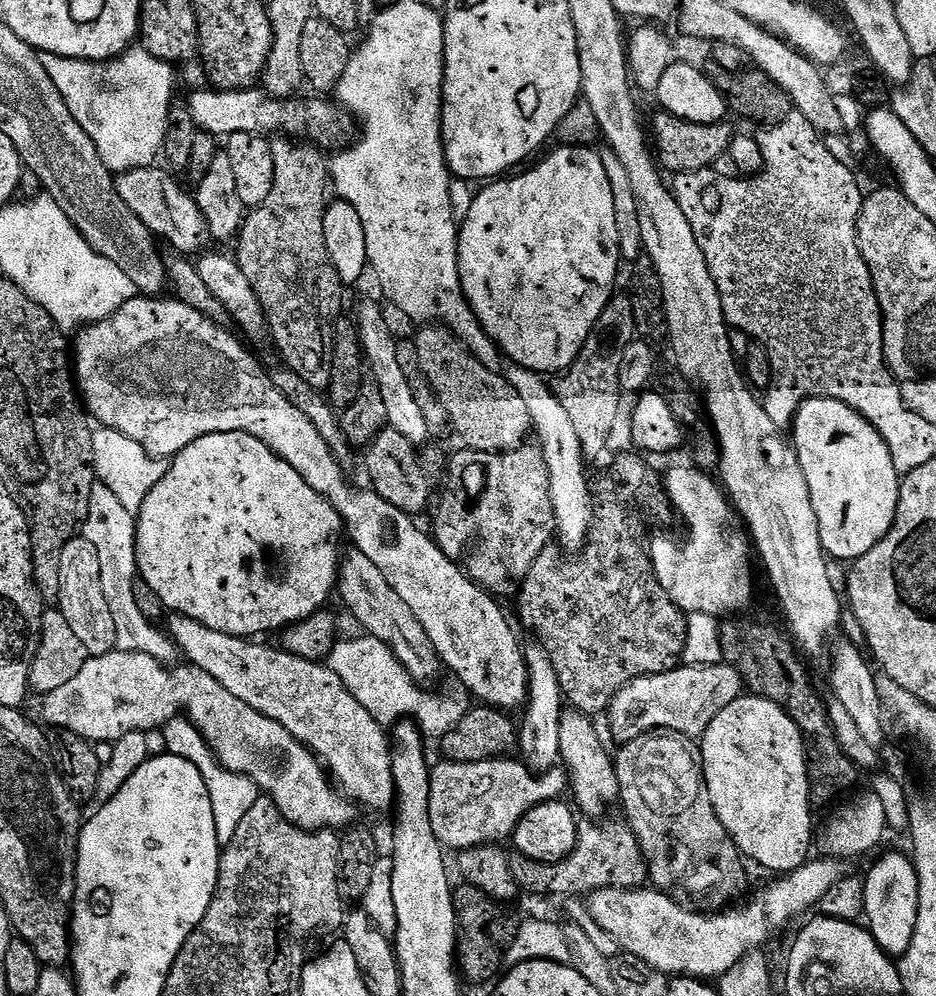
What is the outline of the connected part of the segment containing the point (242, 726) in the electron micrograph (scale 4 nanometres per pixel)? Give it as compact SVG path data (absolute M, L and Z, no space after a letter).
M119 650L107 652L104 656L91 657L66 686L59 687L43 697L43 723L52 724L48 726L73 732L93 742L115 742L123 739L126 732L147 733L152 729L163 729L164 725L184 713L200 731L216 761L226 770L253 780L261 793L271 800L274 806L278 806L281 816L284 816L289 824L307 832L323 832L347 829L355 821L352 819L355 818L357 809L333 787L324 765L308 748L298 743L285 728L278 726L278 722L258 714L258 710L250 710L250 706L246 706L242 698L234 698L234 694L230 694L230 690L214 682L210 674L191 666L183 667L167 672L164 669L167 667L152 656Z

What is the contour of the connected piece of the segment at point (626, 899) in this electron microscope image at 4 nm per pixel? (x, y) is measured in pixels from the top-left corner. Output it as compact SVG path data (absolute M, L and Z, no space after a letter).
M812 858L798 870L773 879L776 881L773 882L772 889L769 892L758 893L756 900L750 901L749 904L741 903L739 906L717 911L715 914L708 910L686 908L672 899L668 893L653 890L648 886L637 890L607 888L593 892L587 897L586 903L594 921L617 941L621 953L638 958L654 966L654 970L671 974L673 977L719 978L734 967L747 952L763 949L766 945L764 943L775 932L782 931L791 920L798 919L803 912L808 912L811 908L815 909L830 890L830 886L849 875L849 872L849 865L843 860Z

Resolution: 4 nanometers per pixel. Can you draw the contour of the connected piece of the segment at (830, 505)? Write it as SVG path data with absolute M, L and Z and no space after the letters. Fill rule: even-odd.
M822 396L811 397L807 407L801 406L796 411L790 440L796 449L802 474L806 474L806 486L810 486L810 502L814 502L814 514L818 514L818 530L825 553L833 561L851 562L874 550L882 537L888 535L890 526L896 520L900 497L902 477L894 470L894 458L888 449L888 441L878 434L878 430L874 430L874 426L862 414L842 402Z

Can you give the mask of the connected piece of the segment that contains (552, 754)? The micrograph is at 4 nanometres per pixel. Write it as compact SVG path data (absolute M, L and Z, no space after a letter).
M525 643L522 651L528 667L528 698L526 714L518 728L518 752L521 761L532 773L540 775L559 765L561 746L561 714L564 711L563 692L558 674L543 644Z

